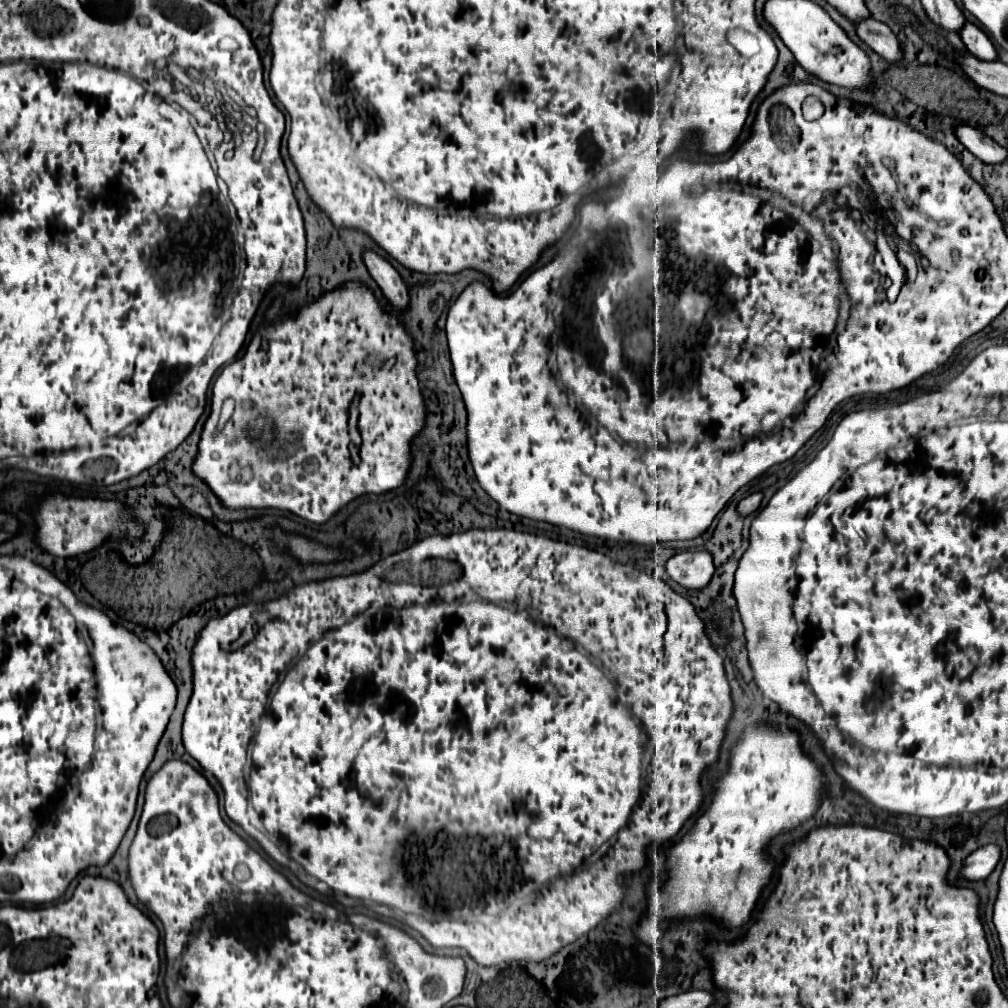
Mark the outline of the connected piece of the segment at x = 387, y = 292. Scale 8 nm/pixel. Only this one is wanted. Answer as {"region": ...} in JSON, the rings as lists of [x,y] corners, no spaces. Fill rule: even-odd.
{"region":[[[364,248],[362,256],[364,256],[362,260],[364,260],[370,276],[382,288],[382,292],[390,300],[390,304],[400,308],[400,310],[404,310],[408,306],[408,288],[402,282],[402,278],[396,272],[396,268],[388,260],[384,260],[380,254],[370,250],[370,248]]]}

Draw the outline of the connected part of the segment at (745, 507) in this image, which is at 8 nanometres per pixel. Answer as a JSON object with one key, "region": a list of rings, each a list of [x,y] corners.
{"region":[[[754,492],[754,494],[750,494],[750,496],[746,496],[746,498],[742,498],[742,500],[738,502],[738,512],[740,512],[742,516],[750,516],[752,512],[758,510],[760,502],[762,502],[762,492]]]}

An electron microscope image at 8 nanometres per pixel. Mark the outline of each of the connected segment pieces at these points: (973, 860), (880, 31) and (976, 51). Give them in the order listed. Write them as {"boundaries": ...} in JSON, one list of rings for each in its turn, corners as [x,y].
{"boundaries":[[[[988,844],[988,846],[978,848],[976,852],[972,852],[964,860],[962,876],[966,880],[984,880],[984,878],[988,878],[994,872],[996,864],[1000,862],[1000,856],[1002,856],[1002,850],[996,844]]],[[[864,18],[860,22],[854,22],[854,28],[856,28],[858,38],[864,44],[868,44],[876,54],[886,58],[888,62],[894,62],[902,56],[900,44],[886,24],[878,22],[874,18]]],[[[966,22],[966,24],[962,26],[962,30],[960,30],[960,38],[962,38],[962,42],[966,44],[968,52],[974,54],[976,58],[980,58],[980,60],[988,60],[988,62],[998,58],[994,44],[990,42],[990,38],[988,38],[978,26]]]]}

